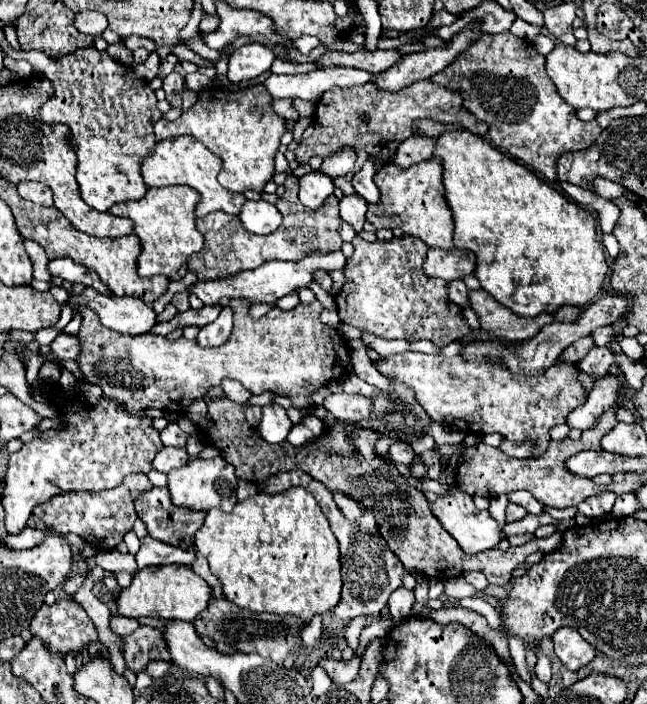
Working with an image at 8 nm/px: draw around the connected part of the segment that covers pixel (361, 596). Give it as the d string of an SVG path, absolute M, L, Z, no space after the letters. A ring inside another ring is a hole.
M299 470L279 472L275 476L269 476L263 484L259 484L259 492L279 494L279 492L293 488L293 486L303 486L307 492L311 492L315 496L315 500L319 502L323 514L327 516L329 526L339 542L343 590L341 590L339 604L333 608L333 616L339 620L345 620L345 622L353 620L357 616L379 616L381 610L387 606L389 594L401 586L401 576L405 574L405 568L403 568L403 564L399 564L399 558L389 550L387 542L381 538L375 514L371 510L365 510L359 520L355 520L355 522L347 520L341 514L341 510L337 508L333 494L325 488L325 484L317 482L315 478L311 478Z

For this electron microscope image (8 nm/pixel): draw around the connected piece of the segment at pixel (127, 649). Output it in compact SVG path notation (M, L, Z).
M139 626L133 634L121 636L123 640L123 658L131 672L141 674L147 670L147 664L153 660L171 660L163 640L159 640L159 630L149 626Z

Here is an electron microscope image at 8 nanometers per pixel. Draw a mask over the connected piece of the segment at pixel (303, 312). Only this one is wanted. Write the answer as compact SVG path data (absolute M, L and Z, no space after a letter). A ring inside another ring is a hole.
M233 300L239 324L233 324L229 340L219 348L199 348L195 340L179 338L169 342L163 336L127 336L111 332L99 324L95 312L81 312L83 324L79 340L83 340L83 356L79 366L87 382L97 384L111 400L123 400L131 408L161 408L167 412L183 412L185 406L203 398L209 388L219 386L225 378L241 382L251 394L273 392L287 396L293 408L305 410L313 406L311 394L347 372L351 360L347 342L331 326L319 320L321 304L297 304L293 310L273 306L263 318L249 318L249 304Z

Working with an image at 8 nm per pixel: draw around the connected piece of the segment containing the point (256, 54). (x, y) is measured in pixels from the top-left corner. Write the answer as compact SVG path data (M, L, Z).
M245 44L239 50L235 50L235 54L229 58L227 80L231 84L253 80L269 72L273 60L275 60L275 54L271 54L269 48L263 48L261 44Z

